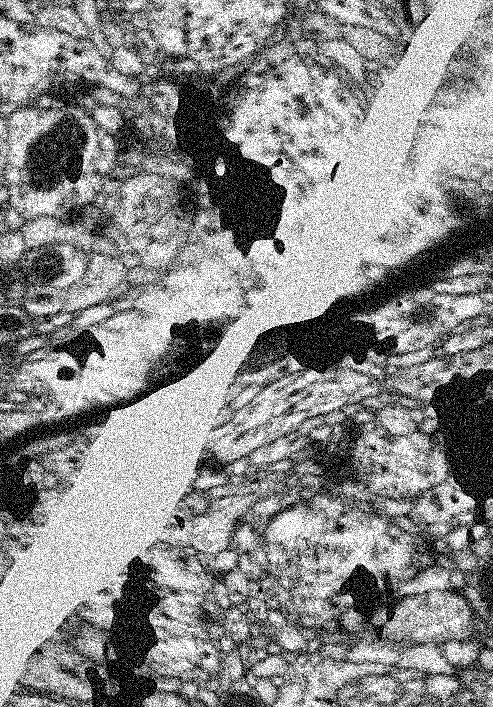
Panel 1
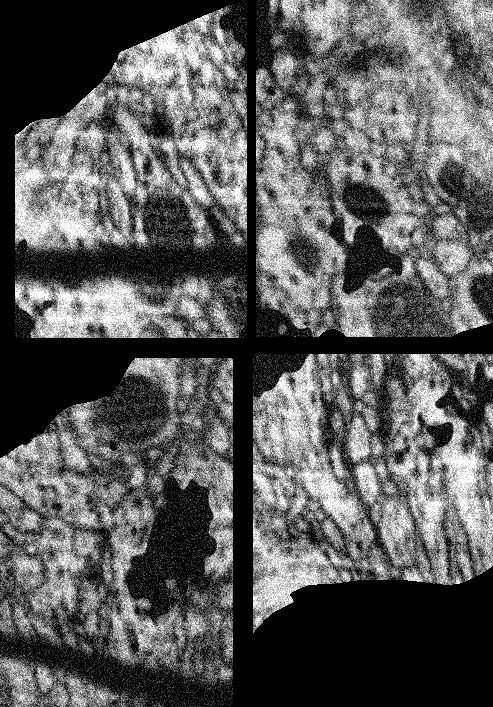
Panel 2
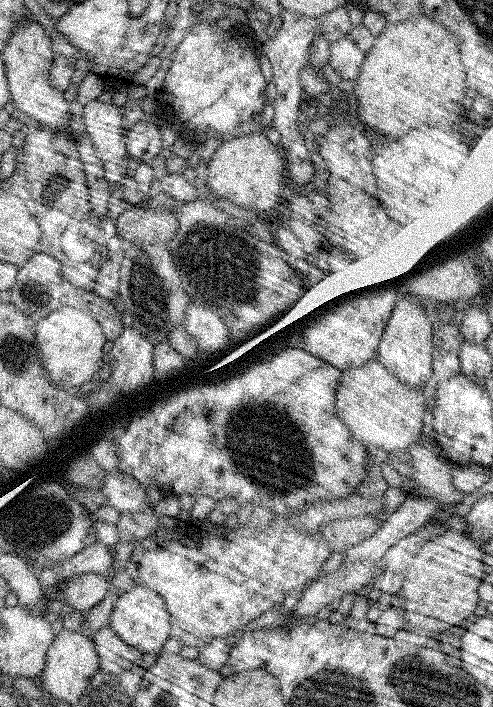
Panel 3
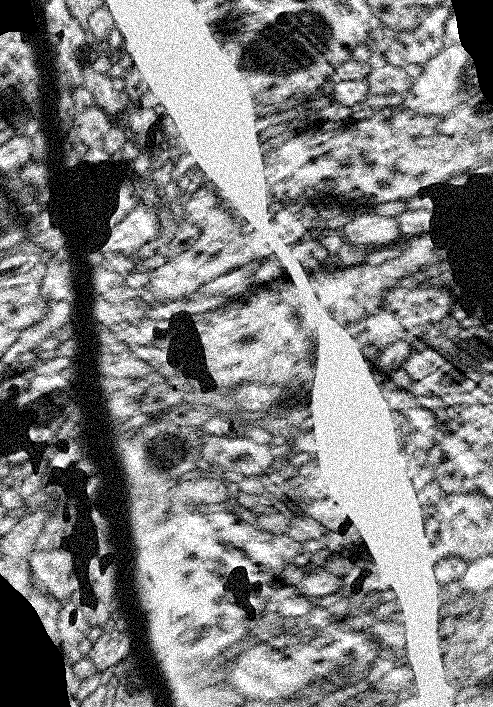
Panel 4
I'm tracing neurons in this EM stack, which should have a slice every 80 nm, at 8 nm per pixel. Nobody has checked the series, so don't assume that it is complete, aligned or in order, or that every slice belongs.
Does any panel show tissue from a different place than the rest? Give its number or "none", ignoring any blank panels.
3

